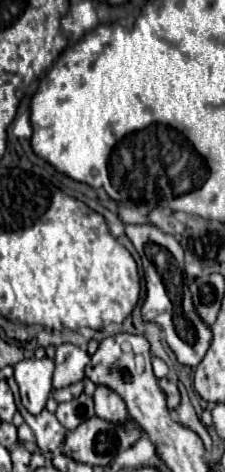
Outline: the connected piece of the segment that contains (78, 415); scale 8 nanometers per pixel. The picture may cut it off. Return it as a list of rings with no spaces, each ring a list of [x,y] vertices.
[[[81,393],[77,399],[69,401],[69,403],[61,403],[57,409],[57,419],[69,429],[73,431],[79,423],[83,423],[85,419],[91,419],[95,415],[93,409],[93,399],[85,393]]]

